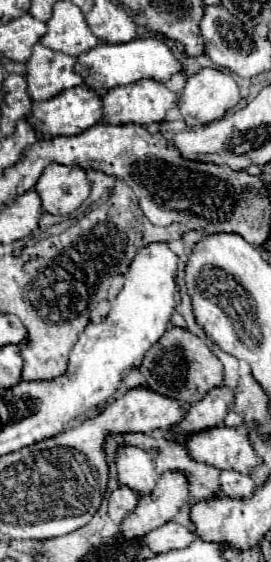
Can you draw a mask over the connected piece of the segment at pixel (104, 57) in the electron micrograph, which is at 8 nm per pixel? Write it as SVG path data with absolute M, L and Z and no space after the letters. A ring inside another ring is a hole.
M148 36L148 38L130 40L126 44L102 42L96 48L88 50L86 54L78 56L76 70L84 76L84 84L88 84L90 88L98 92L104 92L116 86L138 82L142 78L154 78L158 82L168 82L174 74L182 72L182 64L178 62L178 58L174 56L174 52L170 50L164 38Z

